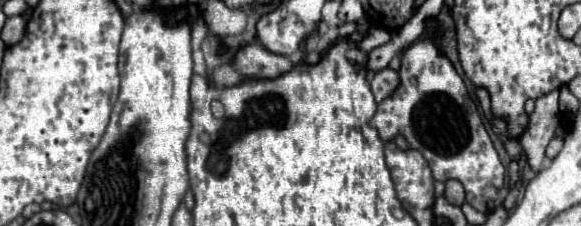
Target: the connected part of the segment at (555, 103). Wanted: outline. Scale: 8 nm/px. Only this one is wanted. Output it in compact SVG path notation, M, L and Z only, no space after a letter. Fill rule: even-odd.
M551 91L535 99L535 111L529 115L529 123L519 137L531 171L539 171L545 159L545 147L555 135L561 123L559 113L559 91Z

